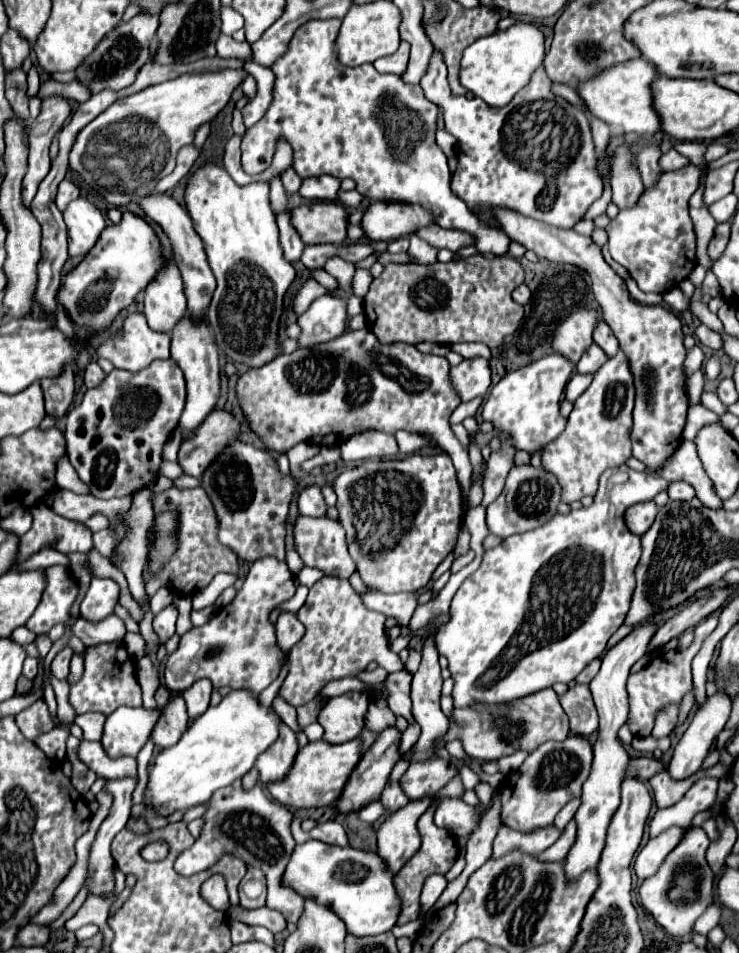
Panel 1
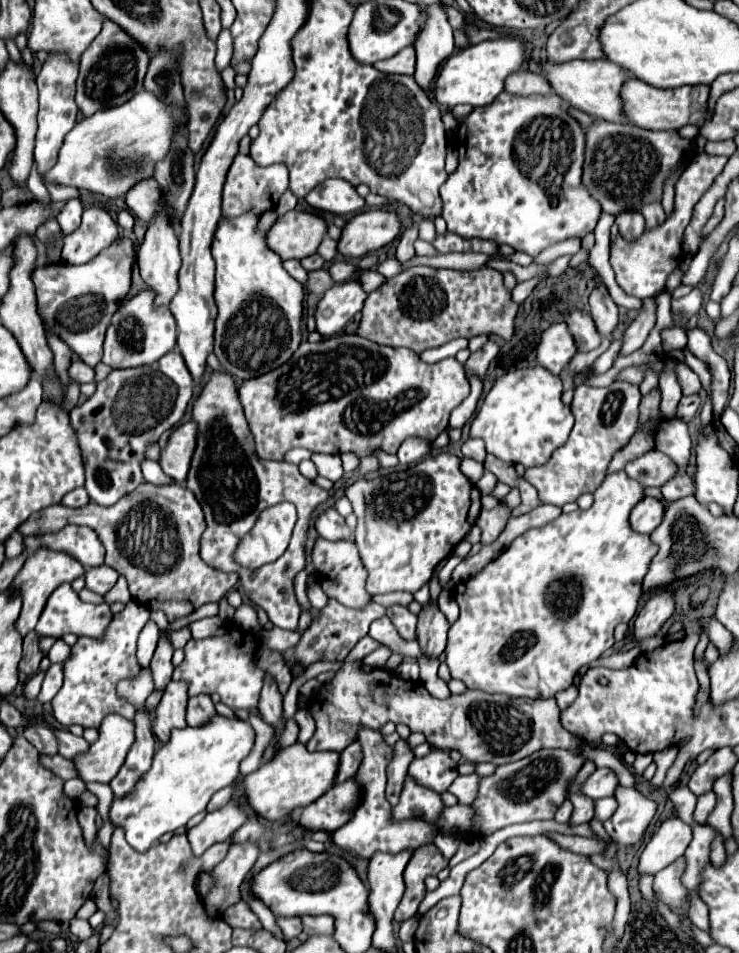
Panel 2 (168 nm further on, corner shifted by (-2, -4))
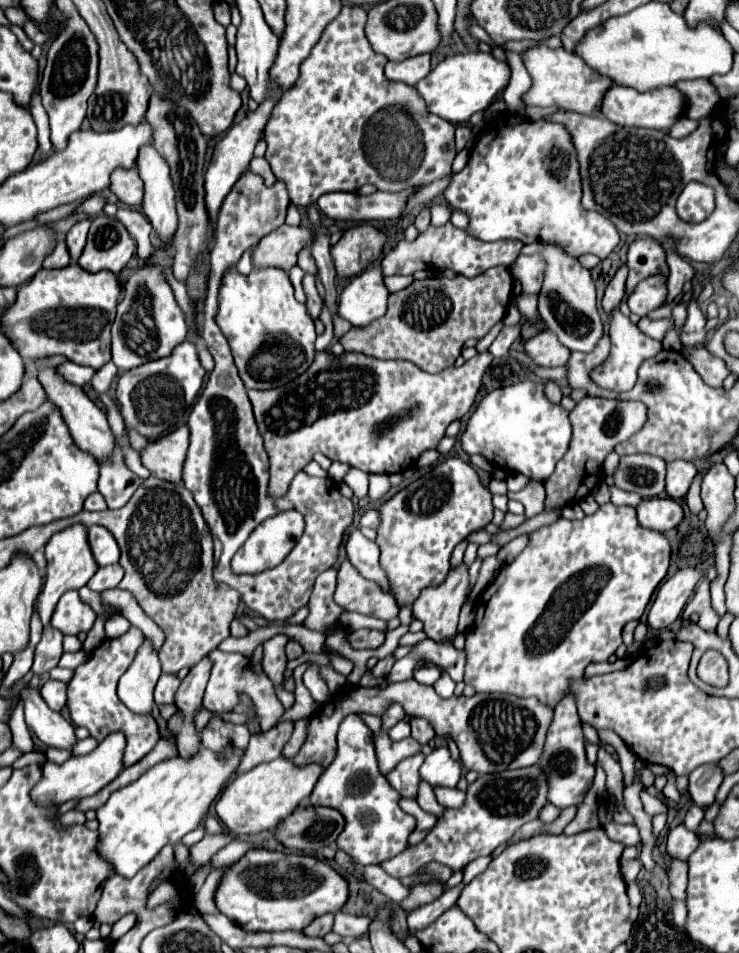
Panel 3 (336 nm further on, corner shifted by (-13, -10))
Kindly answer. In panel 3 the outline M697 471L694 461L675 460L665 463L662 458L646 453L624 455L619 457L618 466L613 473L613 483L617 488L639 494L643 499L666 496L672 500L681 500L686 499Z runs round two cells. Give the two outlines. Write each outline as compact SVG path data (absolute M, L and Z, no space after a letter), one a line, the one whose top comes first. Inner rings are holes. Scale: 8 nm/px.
M646 453L619 457L613 483L621 490L639 494L643 499L665 496L666 463Z
M675 460L666 463L665 496L672 500L686 499L697 471L694 461Z

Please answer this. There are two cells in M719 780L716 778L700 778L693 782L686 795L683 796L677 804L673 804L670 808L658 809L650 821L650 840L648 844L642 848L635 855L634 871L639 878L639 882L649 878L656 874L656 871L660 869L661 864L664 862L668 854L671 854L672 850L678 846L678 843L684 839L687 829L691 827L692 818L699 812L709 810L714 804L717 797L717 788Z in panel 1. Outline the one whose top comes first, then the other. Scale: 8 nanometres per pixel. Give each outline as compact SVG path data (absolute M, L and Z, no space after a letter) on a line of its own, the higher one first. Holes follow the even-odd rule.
M700 778L693 782L686 795L670 808L658 809L650 821L650 837L656 837L668 827L691 827L692 818L699 812L709 810L717 797L719 780Z
M673 825L656 837L650 837L648 844L638 852L637 856L635 855L633 868L639 882L656 874L668 854L671 854L684 839L686 832L687 828Z

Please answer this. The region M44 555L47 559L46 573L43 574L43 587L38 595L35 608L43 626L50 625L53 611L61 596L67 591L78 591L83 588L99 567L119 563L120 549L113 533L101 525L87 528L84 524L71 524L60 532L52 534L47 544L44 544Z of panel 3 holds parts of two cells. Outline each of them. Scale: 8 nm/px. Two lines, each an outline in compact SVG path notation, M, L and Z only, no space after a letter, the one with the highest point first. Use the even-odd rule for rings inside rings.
M71 524L71 526L62 528L60 532L53 533L44 547L47 568L46 573L43 574L43 587L37 602L35 602L35 608L45 627L50 625L53 611L55 611L61 596L67 591L78 591L83 588L100 566L93 557L88 540L88 528L84 524Z
M101 525L88 528L88 540L93 557L100 567L119 563L120 549L113 533Z

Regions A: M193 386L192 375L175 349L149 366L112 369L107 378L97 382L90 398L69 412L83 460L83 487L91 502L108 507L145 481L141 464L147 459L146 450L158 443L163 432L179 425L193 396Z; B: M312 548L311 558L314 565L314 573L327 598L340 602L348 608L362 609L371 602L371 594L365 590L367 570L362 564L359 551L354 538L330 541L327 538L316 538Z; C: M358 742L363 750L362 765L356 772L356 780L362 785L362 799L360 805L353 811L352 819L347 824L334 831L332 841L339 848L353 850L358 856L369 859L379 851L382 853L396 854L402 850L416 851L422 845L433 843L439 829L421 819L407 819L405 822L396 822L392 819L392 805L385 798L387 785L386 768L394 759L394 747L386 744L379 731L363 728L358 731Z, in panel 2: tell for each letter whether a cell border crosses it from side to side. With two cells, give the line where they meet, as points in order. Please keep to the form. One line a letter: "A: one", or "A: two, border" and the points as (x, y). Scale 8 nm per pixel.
A: one
B: one
C: one

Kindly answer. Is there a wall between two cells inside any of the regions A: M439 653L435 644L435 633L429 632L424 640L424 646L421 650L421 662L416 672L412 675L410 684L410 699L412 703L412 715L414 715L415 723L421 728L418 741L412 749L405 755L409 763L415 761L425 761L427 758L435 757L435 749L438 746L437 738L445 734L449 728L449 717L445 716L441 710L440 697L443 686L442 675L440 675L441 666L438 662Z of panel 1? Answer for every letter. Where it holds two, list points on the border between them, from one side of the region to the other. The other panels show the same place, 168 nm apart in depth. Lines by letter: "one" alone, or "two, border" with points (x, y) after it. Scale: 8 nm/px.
A: one

